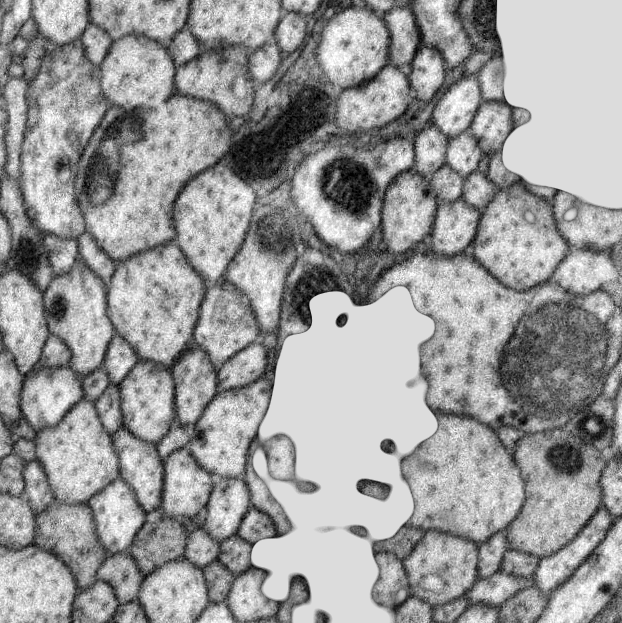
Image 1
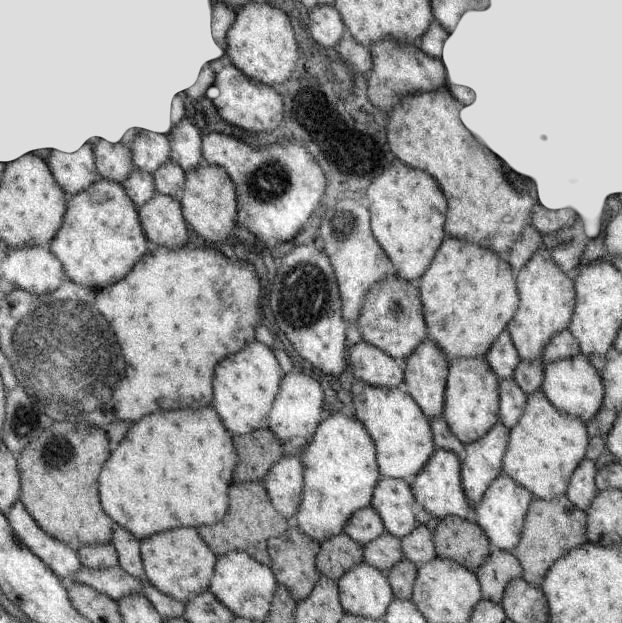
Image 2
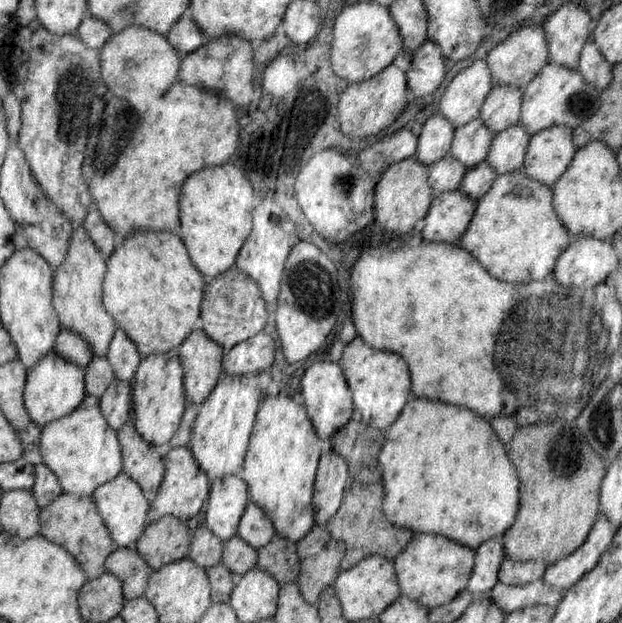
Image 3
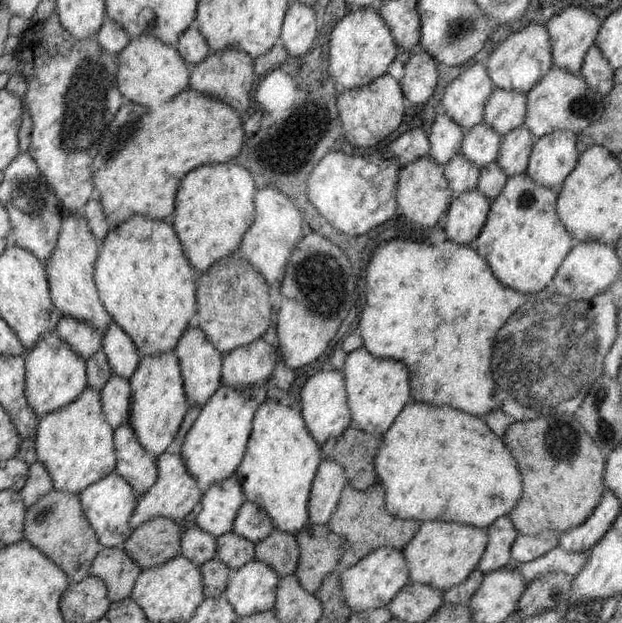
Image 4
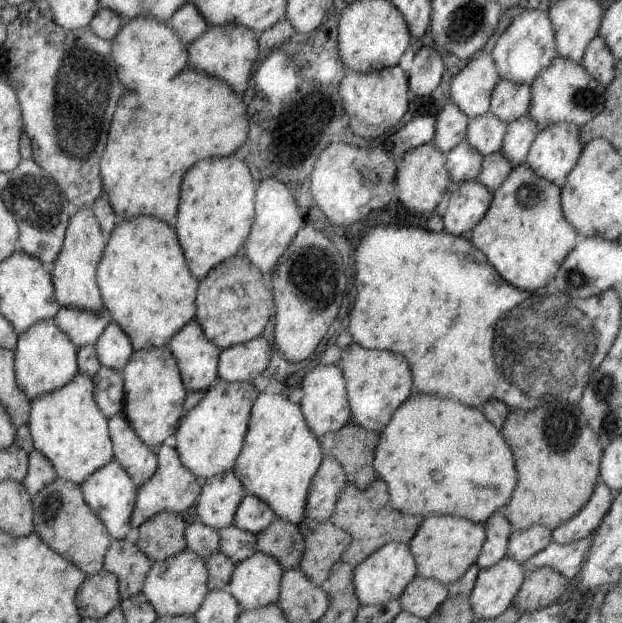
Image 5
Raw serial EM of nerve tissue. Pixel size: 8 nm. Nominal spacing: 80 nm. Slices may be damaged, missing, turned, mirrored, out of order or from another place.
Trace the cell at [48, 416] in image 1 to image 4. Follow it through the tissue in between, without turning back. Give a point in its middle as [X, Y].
[54, 376]

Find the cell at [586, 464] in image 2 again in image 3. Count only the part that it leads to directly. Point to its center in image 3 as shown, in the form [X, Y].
[47, 487]

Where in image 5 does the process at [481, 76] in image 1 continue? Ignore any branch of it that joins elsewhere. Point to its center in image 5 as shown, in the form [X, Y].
[524, 50]

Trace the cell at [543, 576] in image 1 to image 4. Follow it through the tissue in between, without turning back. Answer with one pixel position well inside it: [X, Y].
[581, 539]

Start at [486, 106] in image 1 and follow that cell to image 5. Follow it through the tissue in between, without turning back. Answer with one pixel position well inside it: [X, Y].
[510, 100]

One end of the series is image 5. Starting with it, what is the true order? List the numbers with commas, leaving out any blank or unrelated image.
5, 4, 3, 2, 1

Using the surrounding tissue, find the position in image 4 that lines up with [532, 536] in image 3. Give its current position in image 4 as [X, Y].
[541, 516]

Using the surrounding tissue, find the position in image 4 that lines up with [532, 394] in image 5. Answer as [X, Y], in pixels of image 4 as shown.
[529, 400]

